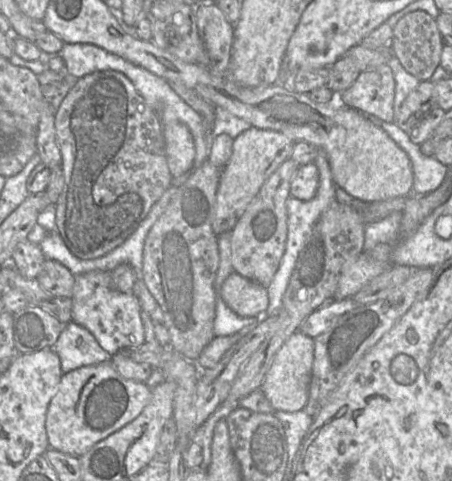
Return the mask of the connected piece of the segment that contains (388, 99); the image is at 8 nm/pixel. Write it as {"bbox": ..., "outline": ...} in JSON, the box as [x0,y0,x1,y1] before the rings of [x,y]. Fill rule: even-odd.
{"bbox":[335,64,395,123],"outline":[[[383,64],[360,72],[349,88],[335,95],[346,107],[392,123],[394,92],[395,81],[392,70],[388,64]]]}

